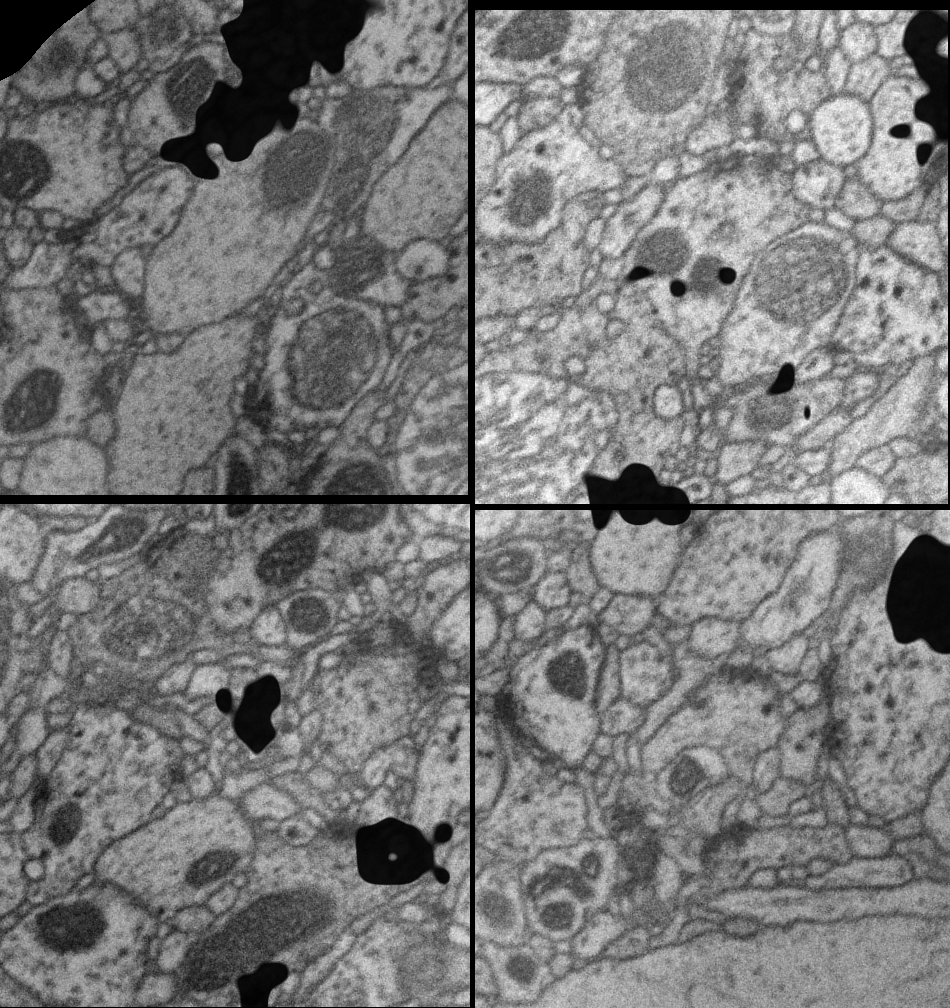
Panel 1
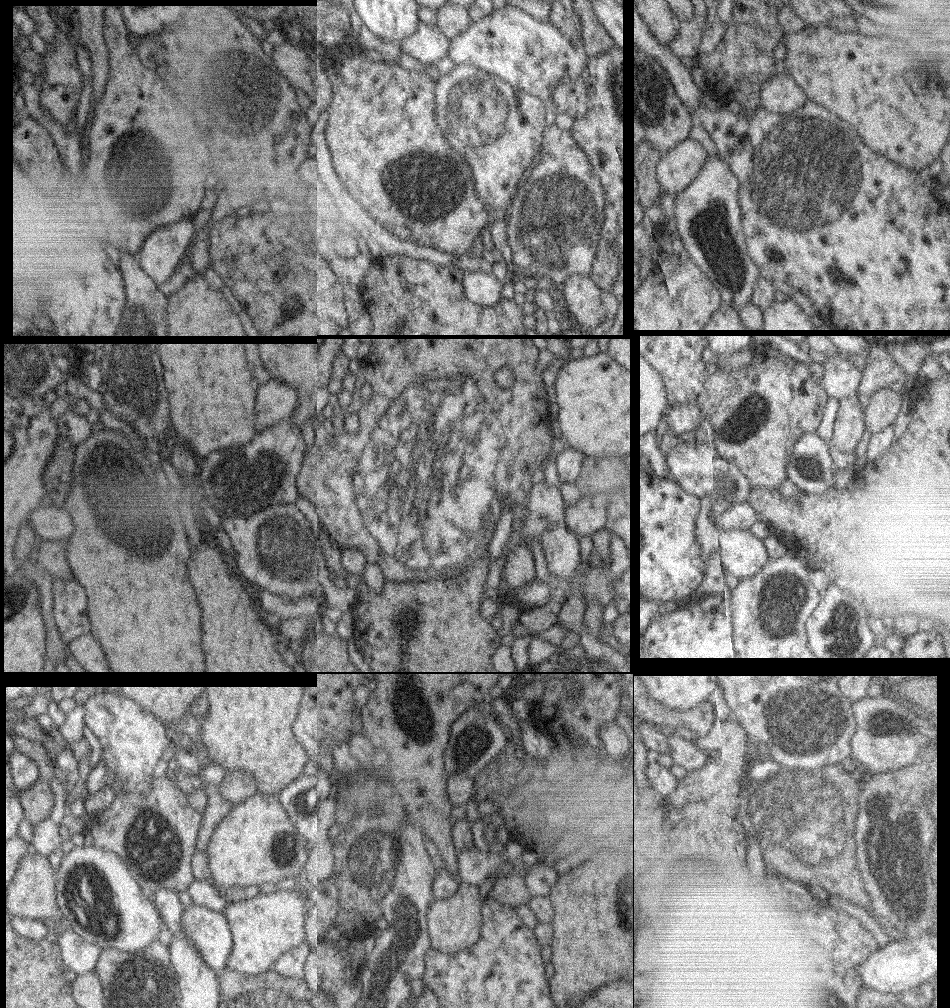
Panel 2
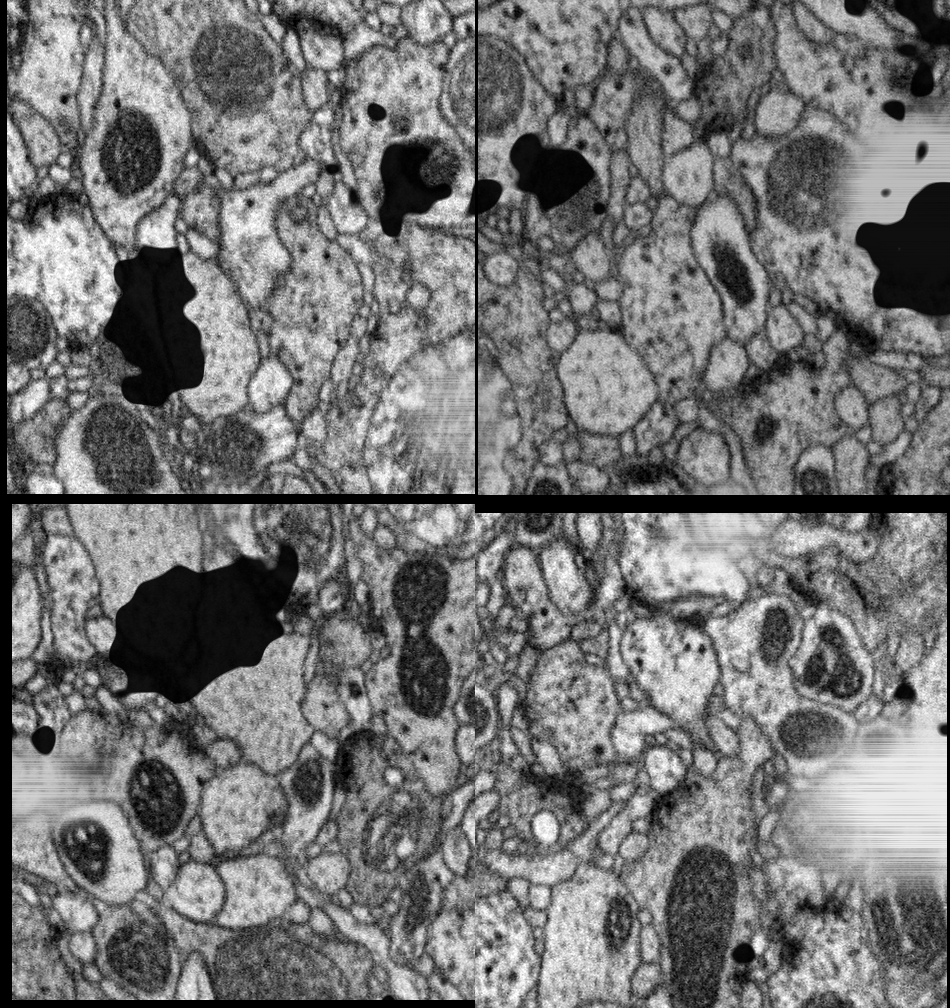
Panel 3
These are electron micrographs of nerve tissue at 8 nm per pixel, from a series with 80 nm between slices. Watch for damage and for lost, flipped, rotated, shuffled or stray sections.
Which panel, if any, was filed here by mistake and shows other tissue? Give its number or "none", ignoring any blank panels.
none

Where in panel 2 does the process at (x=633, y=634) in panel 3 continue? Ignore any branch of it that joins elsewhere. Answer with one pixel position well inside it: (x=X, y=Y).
(x=698, y=645)

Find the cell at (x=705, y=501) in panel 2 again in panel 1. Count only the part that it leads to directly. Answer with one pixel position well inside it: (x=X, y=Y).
(x=621, y=717)

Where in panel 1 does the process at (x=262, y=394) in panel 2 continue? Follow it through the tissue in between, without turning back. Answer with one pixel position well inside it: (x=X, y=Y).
(x=422, y=260)

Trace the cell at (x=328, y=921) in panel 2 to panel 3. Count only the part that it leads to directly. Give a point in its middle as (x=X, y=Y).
(x=330, y=872)

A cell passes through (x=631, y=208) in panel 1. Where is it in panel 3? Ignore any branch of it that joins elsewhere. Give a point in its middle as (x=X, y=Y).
(x=349, y=216)

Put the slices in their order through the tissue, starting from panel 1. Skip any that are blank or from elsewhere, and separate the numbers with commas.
1, 3, 2

